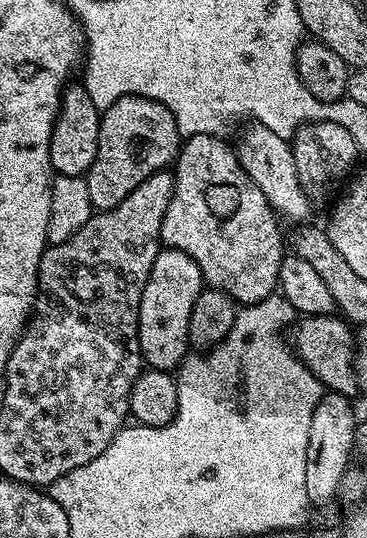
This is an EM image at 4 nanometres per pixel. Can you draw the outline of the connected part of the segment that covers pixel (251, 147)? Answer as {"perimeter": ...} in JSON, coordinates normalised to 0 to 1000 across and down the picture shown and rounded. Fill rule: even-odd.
{"perimeter":[[[703,229],[676,238],[684,240],[665,249],[662,270],[649,270],[646,275],[668,323],[689,331],[689,346],[700,346],[711,361],[722,361],[738,388],[774,411],[831,407],[853,392],[853,381],[831,353],[820,353],[820,338],[809,331],[809,301],[798,301],[793,268]]]}

